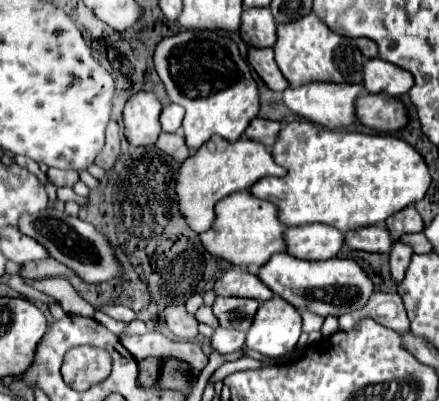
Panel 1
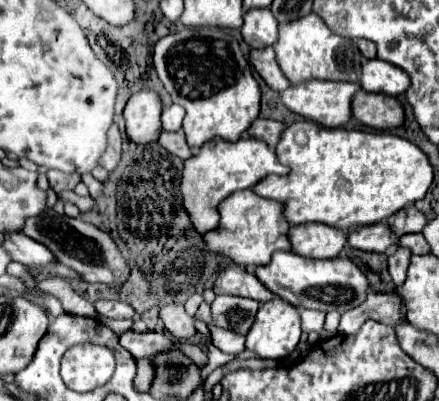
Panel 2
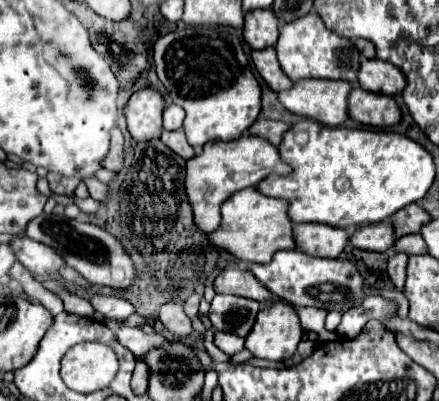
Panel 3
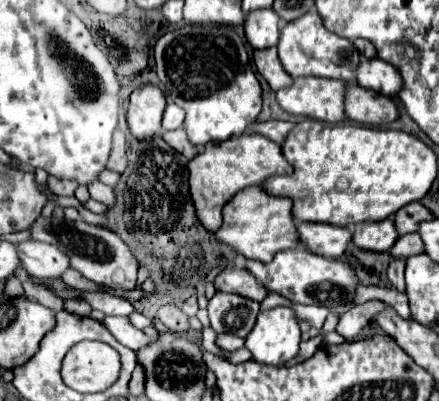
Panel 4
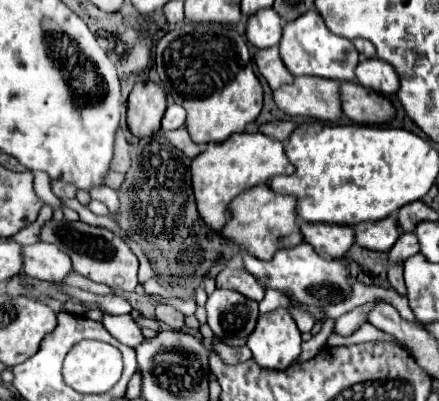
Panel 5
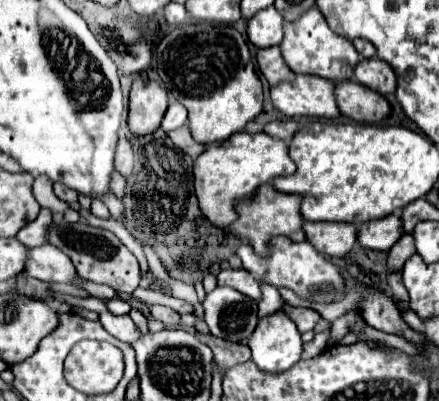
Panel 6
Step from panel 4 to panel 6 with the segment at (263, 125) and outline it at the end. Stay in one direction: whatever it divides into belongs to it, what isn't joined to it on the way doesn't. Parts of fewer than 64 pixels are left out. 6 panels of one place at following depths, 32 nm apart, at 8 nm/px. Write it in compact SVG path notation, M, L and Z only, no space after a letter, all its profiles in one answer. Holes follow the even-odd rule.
M282 120L282 122L270 122L270 124L266 124L266 126L264 126L264 132L266 132L266 134L272 134L272 136L278 138L278 140L290 142L290 140L292 140L290 136L294 136L294 132L296 132L298 128L300 128L298 122L294 122L294 120Z

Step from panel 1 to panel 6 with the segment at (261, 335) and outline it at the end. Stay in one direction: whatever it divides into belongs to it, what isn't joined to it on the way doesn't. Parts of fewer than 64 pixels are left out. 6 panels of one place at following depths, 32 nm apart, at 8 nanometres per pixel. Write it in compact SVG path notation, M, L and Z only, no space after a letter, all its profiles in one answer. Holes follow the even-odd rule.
M284 310L260 318L248 346L252 360L264 372L284 372L292 368L302 354L300 332Z

